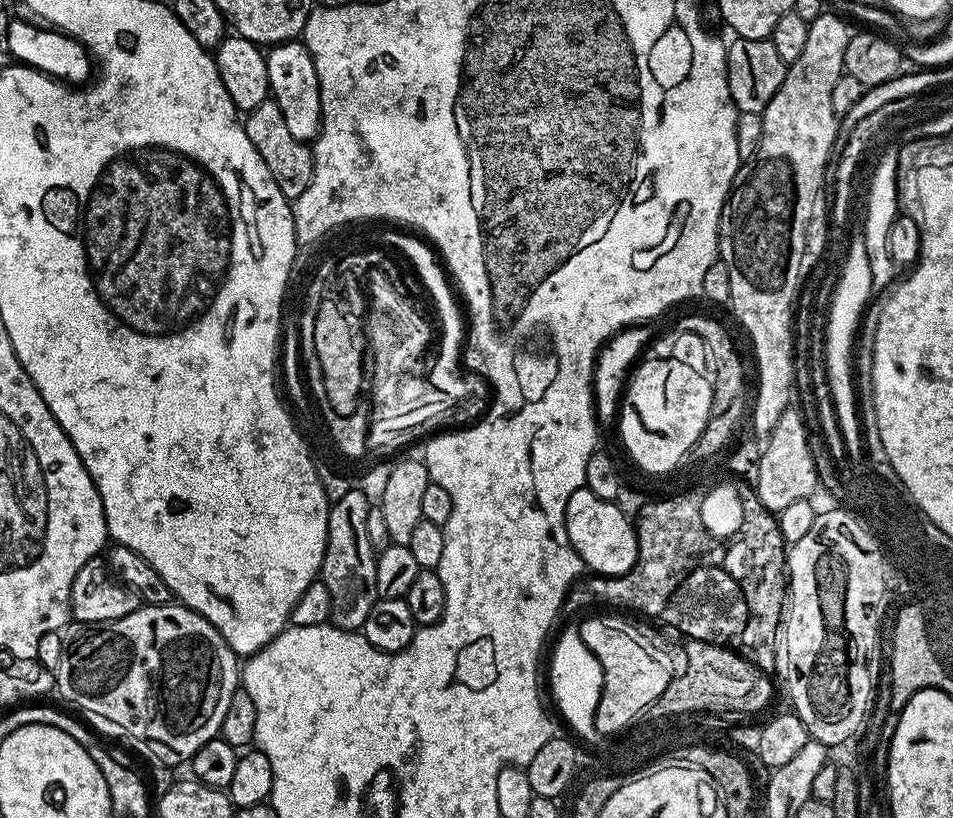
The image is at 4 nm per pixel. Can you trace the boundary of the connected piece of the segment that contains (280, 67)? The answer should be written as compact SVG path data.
M299 39L285 40L282 44L271 45L266 55L270 96L286 117L290 134L305 142L315 141L320 135L320 87L318 70L314 70L314 58L310 58L310 50Z

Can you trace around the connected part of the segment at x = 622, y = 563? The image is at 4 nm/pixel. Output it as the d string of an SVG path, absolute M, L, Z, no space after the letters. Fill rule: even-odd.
M579 488L570 494L566 502L566 534L580 555L580 563L585 569L596 572L597 577L627 576L629 570L636 564L636 555L641 544L636 541L636 529L633 521L628 520L621 505L615 500L598 498L589 488Z

